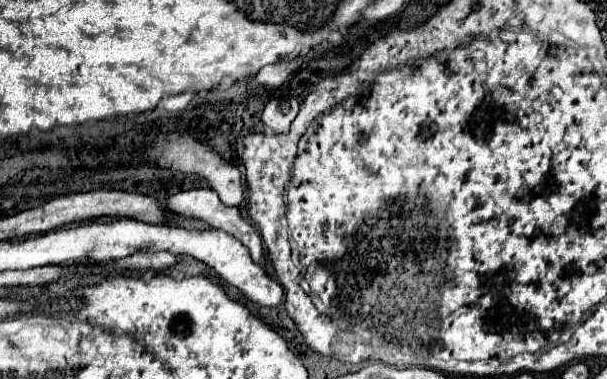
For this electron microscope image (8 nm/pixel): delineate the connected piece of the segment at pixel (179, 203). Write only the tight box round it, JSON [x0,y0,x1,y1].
[165,188,265,264]

